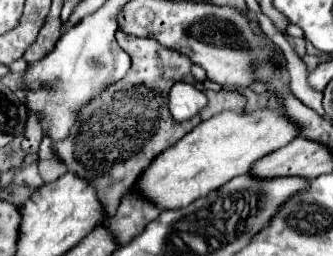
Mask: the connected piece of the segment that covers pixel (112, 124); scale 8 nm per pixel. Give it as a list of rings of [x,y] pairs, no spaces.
[[[124,31],[116,33],[118,45],[132,57],[132,67],[126,73],[124,79],[110,85],[98,99],[92,99],[80,113],[76,125],[70,131],[70,137],[66,141],[56,143],[56,153],[80,179],[94,185],[98,191],[98,199],[104,203],[106,219],[102,225],[108,225],[108,219],[114,215],[114,209],[118,209],[118,201],[122,199],[122,193],[134,185],[138,175],[146,169],[146,165],[168,145],[176,143],[180,137],[184,137],[192,127],[198,123],[218,115],[220,111],[236,111],[244,113],[248,99],[240,91],[206,91],[208,95],[208,107],[192,117],[186,123],[176,123],[168,113],[168,89],[174,81],[186,81],[192,85],[202,85],[196,81],[190,73],[192,61],[172,49],[162,47],[154,39],[140,39],[130,37]]]

